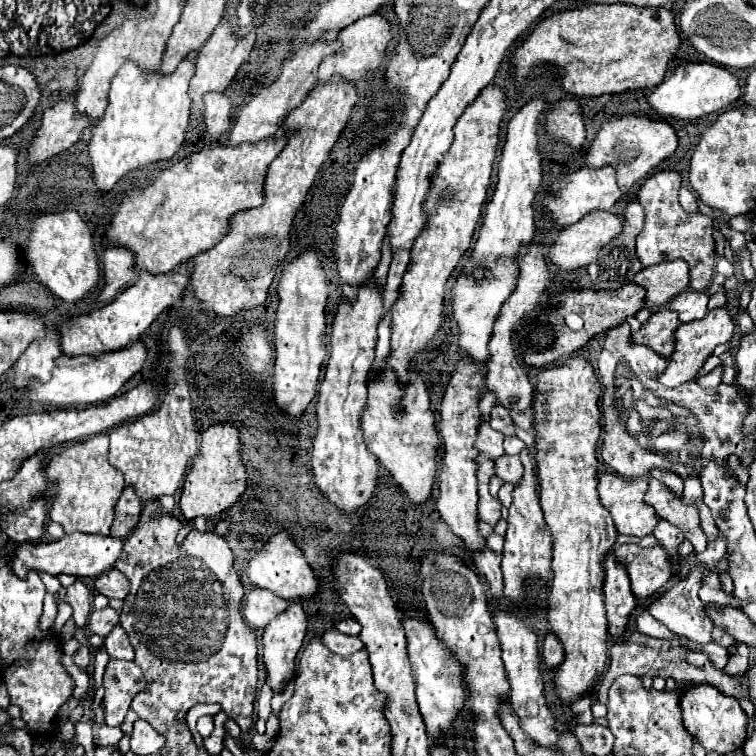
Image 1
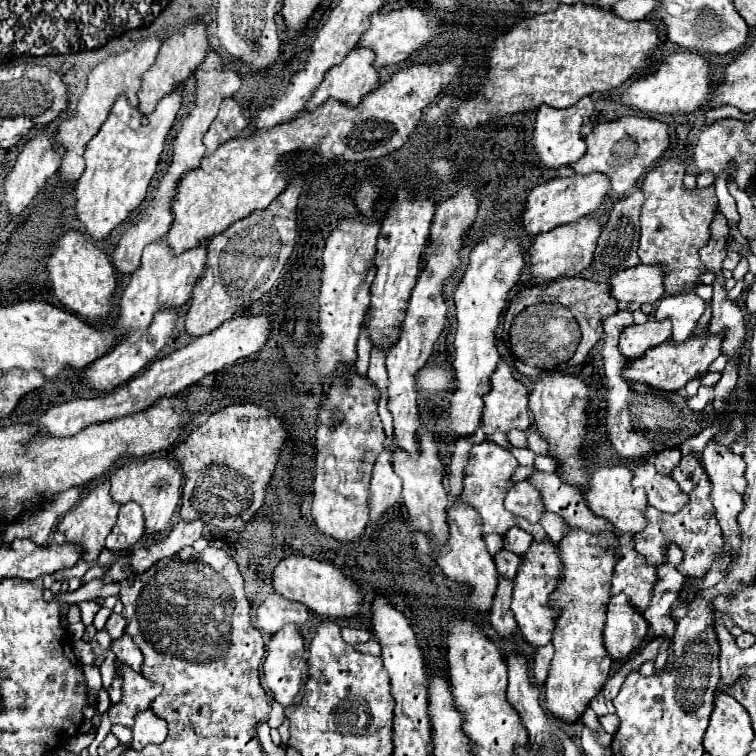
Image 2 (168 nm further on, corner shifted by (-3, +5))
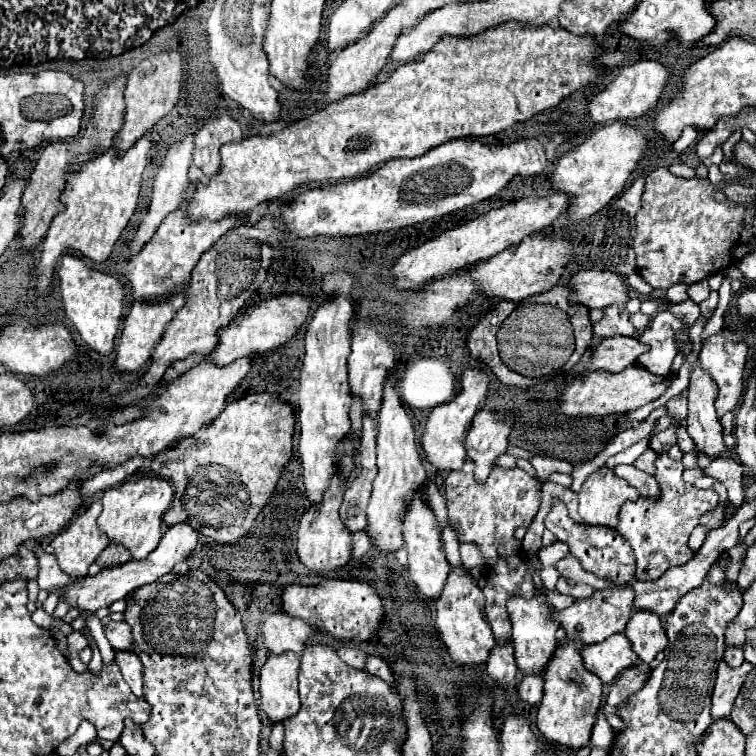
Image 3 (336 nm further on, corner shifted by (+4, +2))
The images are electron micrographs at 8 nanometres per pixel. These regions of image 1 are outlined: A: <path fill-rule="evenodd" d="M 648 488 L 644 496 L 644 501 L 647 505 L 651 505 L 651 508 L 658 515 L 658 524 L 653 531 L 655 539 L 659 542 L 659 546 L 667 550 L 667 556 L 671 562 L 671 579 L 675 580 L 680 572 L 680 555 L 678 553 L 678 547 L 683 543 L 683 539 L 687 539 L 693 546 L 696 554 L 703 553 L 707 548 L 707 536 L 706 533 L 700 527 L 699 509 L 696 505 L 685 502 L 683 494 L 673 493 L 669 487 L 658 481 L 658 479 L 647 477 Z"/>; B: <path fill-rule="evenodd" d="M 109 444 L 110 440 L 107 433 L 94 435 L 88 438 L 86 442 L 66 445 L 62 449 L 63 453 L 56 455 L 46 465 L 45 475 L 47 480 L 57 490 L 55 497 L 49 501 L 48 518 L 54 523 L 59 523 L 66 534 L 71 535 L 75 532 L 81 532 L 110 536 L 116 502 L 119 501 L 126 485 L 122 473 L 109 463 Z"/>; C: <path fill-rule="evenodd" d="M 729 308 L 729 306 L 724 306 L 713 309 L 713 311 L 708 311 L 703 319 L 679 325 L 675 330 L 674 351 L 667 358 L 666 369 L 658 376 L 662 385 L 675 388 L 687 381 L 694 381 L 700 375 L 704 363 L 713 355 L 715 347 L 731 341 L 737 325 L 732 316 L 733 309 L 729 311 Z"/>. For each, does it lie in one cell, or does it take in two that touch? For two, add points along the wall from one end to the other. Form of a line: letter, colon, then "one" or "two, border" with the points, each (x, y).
A: two, border (659, 519), (664, 518), (674, 524), (685, 538)
B: one
C: one

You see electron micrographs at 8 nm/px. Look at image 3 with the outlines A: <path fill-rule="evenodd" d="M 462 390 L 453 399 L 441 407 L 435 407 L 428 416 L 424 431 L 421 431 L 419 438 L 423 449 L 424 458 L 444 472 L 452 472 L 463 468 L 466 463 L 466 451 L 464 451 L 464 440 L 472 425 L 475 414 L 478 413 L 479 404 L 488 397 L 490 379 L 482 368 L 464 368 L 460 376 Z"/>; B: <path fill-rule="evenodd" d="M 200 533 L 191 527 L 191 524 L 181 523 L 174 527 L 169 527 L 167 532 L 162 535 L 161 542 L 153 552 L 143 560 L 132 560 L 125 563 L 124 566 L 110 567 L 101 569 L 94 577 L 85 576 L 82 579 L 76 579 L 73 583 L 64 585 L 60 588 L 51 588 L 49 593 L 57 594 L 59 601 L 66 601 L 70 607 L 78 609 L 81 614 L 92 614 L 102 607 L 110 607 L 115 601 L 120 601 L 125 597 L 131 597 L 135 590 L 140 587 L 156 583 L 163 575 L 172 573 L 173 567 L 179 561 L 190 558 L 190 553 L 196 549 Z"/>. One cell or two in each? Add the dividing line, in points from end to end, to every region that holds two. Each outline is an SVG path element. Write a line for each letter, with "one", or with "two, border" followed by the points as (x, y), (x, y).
A: one
B: one

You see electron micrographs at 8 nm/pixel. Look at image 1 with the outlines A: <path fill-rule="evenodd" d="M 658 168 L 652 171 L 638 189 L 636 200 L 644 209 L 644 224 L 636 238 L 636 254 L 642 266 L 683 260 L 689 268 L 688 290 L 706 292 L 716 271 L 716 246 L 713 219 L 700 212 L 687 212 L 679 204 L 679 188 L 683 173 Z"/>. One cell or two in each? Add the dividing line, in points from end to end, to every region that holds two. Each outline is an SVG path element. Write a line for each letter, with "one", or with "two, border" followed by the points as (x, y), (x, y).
A: one

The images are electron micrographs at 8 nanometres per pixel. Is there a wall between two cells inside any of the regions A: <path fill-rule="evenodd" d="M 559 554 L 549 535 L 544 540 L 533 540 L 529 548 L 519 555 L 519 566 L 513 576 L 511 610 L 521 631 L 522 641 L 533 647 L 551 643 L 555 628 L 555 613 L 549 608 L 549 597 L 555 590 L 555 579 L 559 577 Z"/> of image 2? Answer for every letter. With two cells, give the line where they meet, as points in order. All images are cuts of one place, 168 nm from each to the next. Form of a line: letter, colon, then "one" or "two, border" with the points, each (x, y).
A: one

